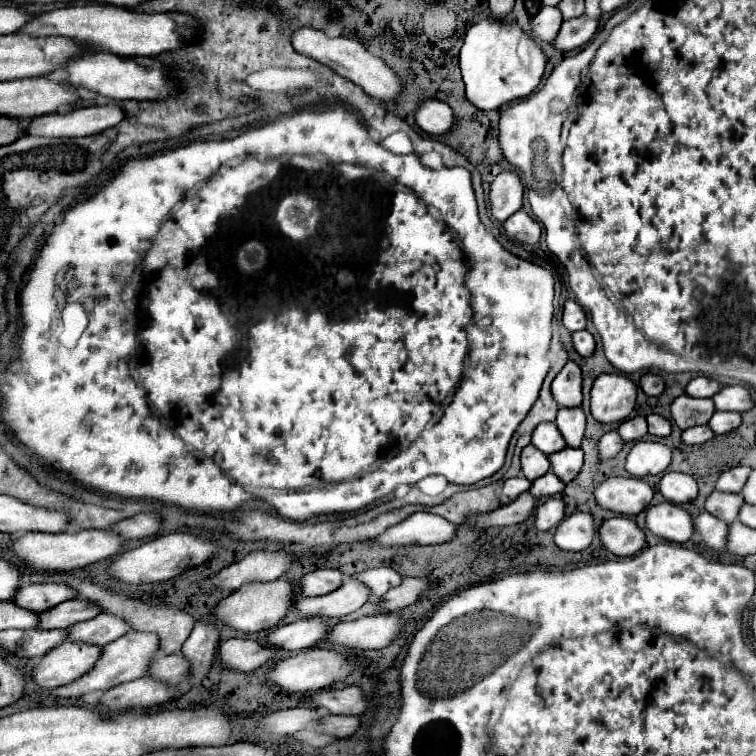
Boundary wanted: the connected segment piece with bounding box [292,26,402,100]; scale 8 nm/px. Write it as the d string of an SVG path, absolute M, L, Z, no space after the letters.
M302 26L302 28L294 30L294 34L292 34L292 46L294 46L296 52L318 60L320 64L332 68L336 74L340 74L340 76L348 78L350 82L362 86L364 92L370 94L372 98L390 100L390 98L394 98L398 94L398 88L402 88L400 82L398 82L398 78L394 76L394 72L390 72L390 68L380 58L368 54L368 50L364 48L364 44L358 42L358 40L354 40L354 38L346 38L346 36L334 36L334 38L330 38L322 30Z

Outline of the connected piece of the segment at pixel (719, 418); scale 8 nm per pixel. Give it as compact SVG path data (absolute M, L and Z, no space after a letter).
M714 412L714 416L710 418L708 426L712 428L714 434L726 434L734 428L740 426L740 414L738 412Z

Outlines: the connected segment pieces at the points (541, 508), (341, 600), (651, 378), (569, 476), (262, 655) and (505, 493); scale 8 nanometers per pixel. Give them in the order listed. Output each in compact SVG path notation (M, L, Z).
M548 498L536 506L534 528L538 532L546 532L554 528L562 518L564 518L564 502L558 498Z
M346 578L344 584L324 596L316 598L296 598L292 602L292 608L298 612L300 618L342 618L346 614L352 614L368 600L366 588L358 584L354 578Z
M644 374L642 380L640 380L640 388L648 396L660 396L662 390L664 390L664 380L658 374Z
M564 448L560 452L554 452L548 456L550 460L550 470L564 482L572 482L576 478L576 474L582 468L582 456L584 452L580 448Z
M230 638L218 644L216 656L224 668L230 668L236 672L252 672L264 662L268 662L274 656L274 650L266 646L262 648L254 640Z
M510 478L510 480L506 480L502 490L500 490L500 504L510 504L512 500L516 500L528 488L530 488L530 480L526 480L526 478Z

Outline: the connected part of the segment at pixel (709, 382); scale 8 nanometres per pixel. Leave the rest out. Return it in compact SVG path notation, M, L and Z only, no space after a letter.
M696 376L688 382L686 394L694 396L694 398L712 398L714 392L718 392L720 388L722 388L722 384L718 384L716 380L706 378L706 376Z

